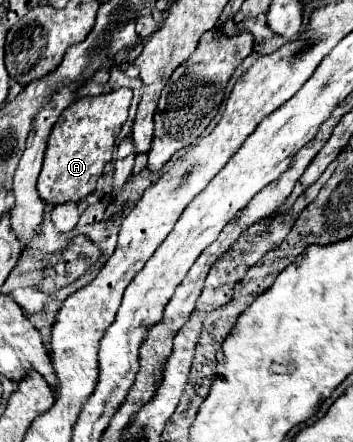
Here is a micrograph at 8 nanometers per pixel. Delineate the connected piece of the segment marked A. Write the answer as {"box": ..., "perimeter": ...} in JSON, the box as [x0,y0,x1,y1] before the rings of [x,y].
{"box":[38,88,132,202],"perimeter":[[[118,88],[100,96],[78,98],[60,114],[50,132],[42,172],[38,176],[38,192],[44,202],[78,202],[96,190],[104,166],[112,160],[116,136],[128,118],[130,100],[132,88]]]}

